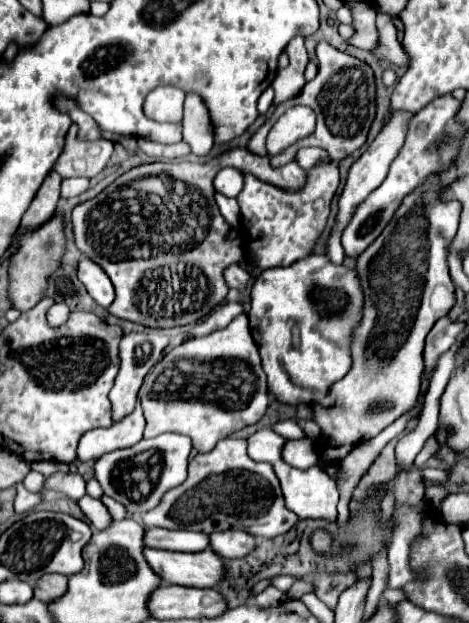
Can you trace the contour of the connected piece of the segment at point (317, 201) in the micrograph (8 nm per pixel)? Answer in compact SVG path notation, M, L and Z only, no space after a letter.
M323 162L311 168L307 174L307 186L301 192L285 192L257 180L251 174L245 174L245 186L237 196L237 202L241 208L243 244L257 262L253 278L257 278L267 268L293 264L293 260L305 258L311 254L315 242L323 234L331 212L331 200L339 186L339 170L335 162Z

